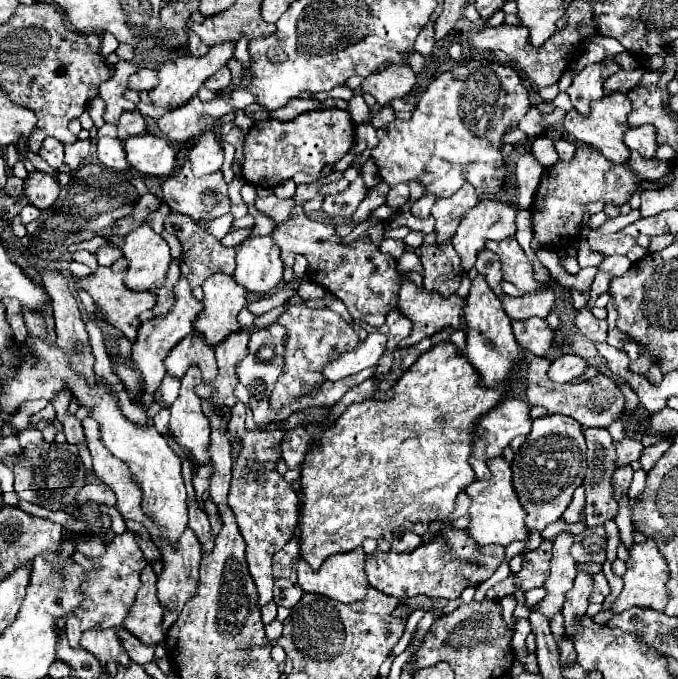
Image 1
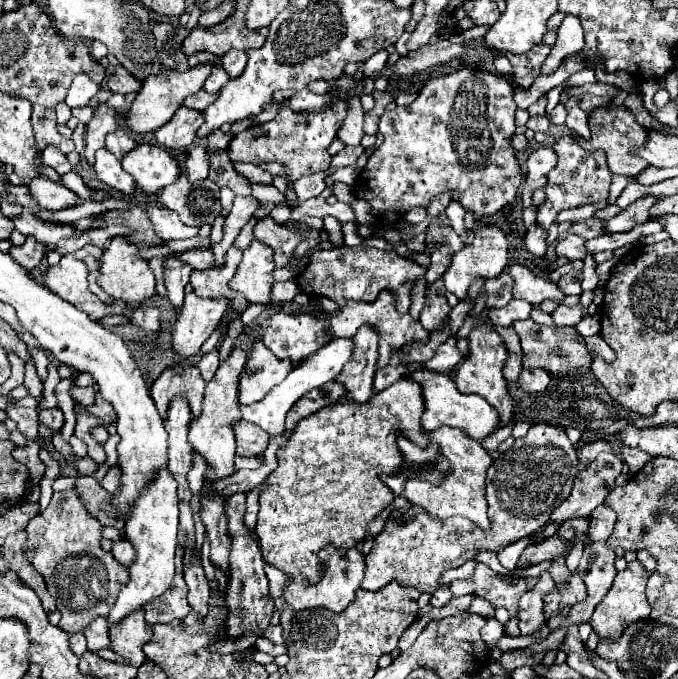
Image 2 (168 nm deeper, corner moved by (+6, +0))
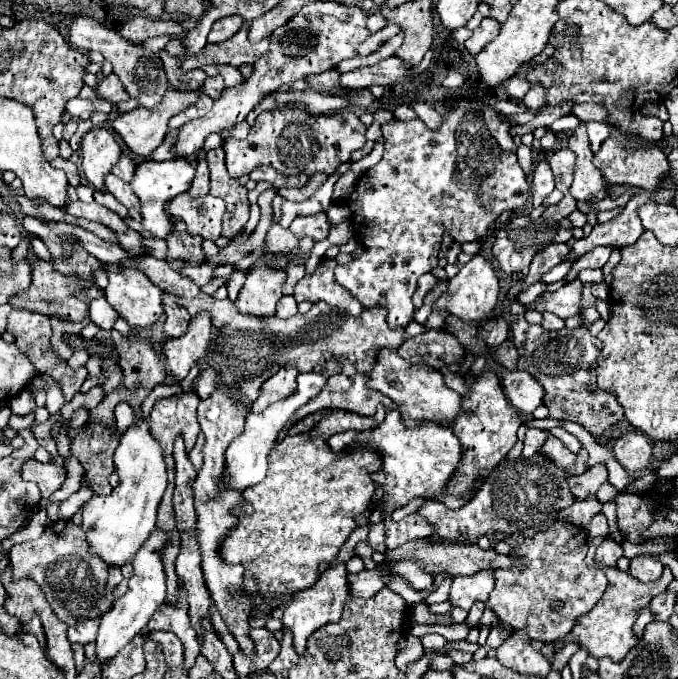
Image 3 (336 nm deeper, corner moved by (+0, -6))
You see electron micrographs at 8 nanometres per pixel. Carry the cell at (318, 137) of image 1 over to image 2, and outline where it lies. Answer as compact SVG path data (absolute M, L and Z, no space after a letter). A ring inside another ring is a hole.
M340 100L334 108L324 112L294 112L292 108L282 108L278 116L266 124L252 126L240 134L236 134L228 146L228 156L232 162L250 162L254 166L278 162L284 166L290 182L316 172L326 172L330 168L332 156L328 154L328 146L340 130L346 116L346 102Z

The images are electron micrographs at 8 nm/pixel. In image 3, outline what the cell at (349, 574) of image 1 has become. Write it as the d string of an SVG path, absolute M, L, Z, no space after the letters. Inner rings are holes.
M340 564L336 568L326 570L320 580L314 584L314 588L306 588L302 592L296 592L290 602L286 604L284 616L282 616L282 628L292 632L292 646L296 650L298 656L304 656L306 652L306 642L310 638L312 632L316 632L318 628L338 622L342 616L342 606L344 600L348 598L348 582L346 582L346 566Z

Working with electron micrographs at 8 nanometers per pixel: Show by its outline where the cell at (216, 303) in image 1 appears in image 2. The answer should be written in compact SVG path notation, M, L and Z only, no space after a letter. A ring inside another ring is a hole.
M194 292L186 294L184 308L172 328L174 352L182 358L200 352L228 310L226 298L200 298Z

